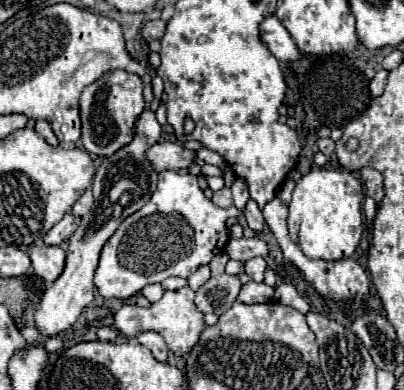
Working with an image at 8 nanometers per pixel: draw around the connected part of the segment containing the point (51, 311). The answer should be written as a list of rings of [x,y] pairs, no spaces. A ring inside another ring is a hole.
[[[145,109],[137,123],[135,123],[135,135],[133,141],[125,147],[121,147],[111,157],[105,157],[103,163],[97,167],[91,191],[95,197],[93,209],[89,215],[85,215],[77,227],[77,231],[69,239],[67,247],[67,263],[63,275],[45,291],[39,309],[35,313],[37,329],[51,337],[61,331],[67,331],[79,317],[79,313],[93,301],[93,273],[97,269],[99,253],[105,245],[105,241],[117,231],[121,221],[135,211],[139,211],[155,193],[157,187],[157,171],[147,161],[145,151],[155,145],[161,137],[161,125],[155,119],[155,111]]]

